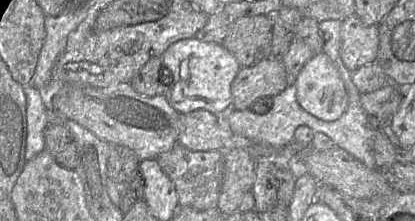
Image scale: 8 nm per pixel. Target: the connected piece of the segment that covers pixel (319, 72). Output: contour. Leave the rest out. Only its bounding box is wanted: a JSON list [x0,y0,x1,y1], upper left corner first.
[295,53,348,122]

